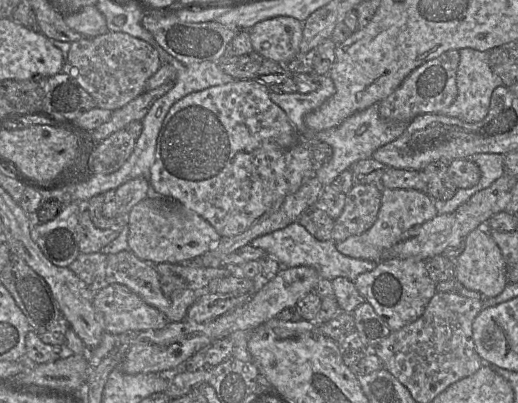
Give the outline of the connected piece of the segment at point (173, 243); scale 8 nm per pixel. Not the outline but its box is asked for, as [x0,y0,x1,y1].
[128,196,219,264]

